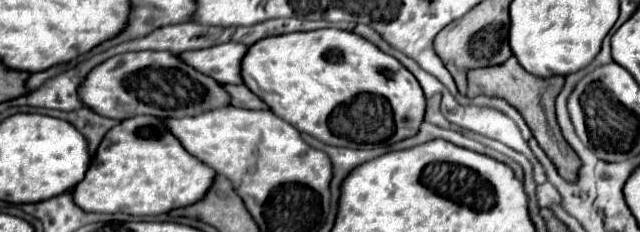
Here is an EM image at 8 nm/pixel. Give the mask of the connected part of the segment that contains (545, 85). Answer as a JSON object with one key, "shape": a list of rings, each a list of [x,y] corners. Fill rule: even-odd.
{"shape":[[[509,57],[501,65],[469,69],[467,71],[467,79],[469,79],[467,97],[477,97],[481,93],[497,95],[497,97],[507,99],[513,107],[517,107],[519,113],[525,117],[527,125],[531,127],[531,131],[533,131],[537,143],[541,145],[541,149],[557,165],[557,171],[561,173],[561,177],[565,177],[567,181],[573,181],[573,177],[577,175],[577,169],[579,169],[579,157],[577,157],[577,153],[573,153],[569,143],[563,139],[561,129],[559,129],[557,119],[555,119],[555,97],[557,97],[557,91],[561,91],[561,85],[563,85],[563,77],[561,75],[553,75],[553,77],[545,77],[545,79],[535,77],[535,75],[527,73],[517,63],[515,57]],[[543,99],[545,99],[545,109],[543,109]]]}

